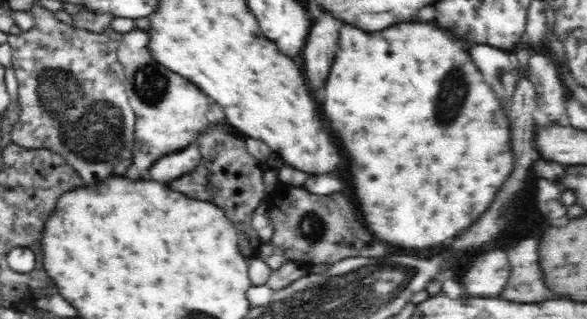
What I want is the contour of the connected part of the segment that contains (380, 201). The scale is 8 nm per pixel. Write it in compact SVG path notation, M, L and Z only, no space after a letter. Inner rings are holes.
M409 22L409 24L397 24L393 28L381 30L381 32L363 32L359 28L353 28L345 24L339 32L339 52L335 56L335 62L331 66L331 74L325 84L325 102L323 110L327 112L327 120L331 120L331 128L339 132L339 140L347 144L347 180L353 188L351 198L359 210L363 212L363 218L367 218L371 234L383 242L389 242L393 246L401 246L407 250L421 250L425 246L443 244L445 240L451 240L459 236L459 232L467 226L471 226L487 208L487 204L493 202L493 194L501 188L501 184L507 180L507 176L513 170L513 152L509 146L509 126L507 116L495 96L495 92L485 84L483 76L471 62L465 42L457 40L443 28L437 28L427 22Z

